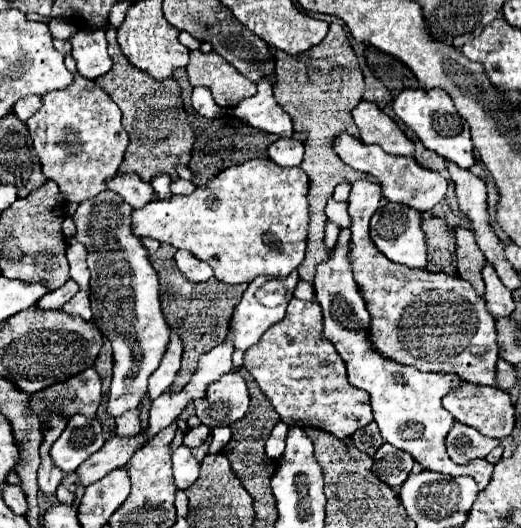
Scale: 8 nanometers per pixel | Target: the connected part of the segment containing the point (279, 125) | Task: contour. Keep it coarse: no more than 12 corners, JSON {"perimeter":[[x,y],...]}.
{"perimeter":[[272,78],[232,108],[240,122],[280,138],[294,132],[272,96]]}

